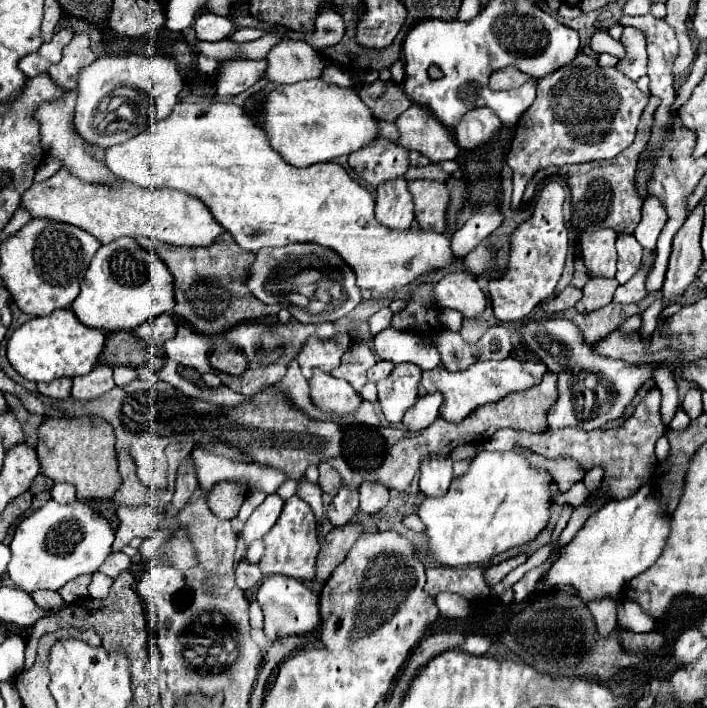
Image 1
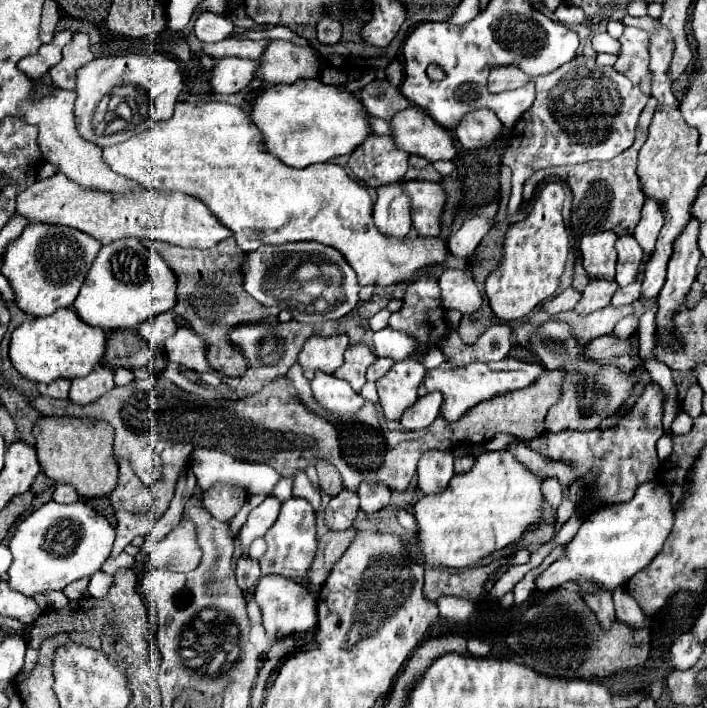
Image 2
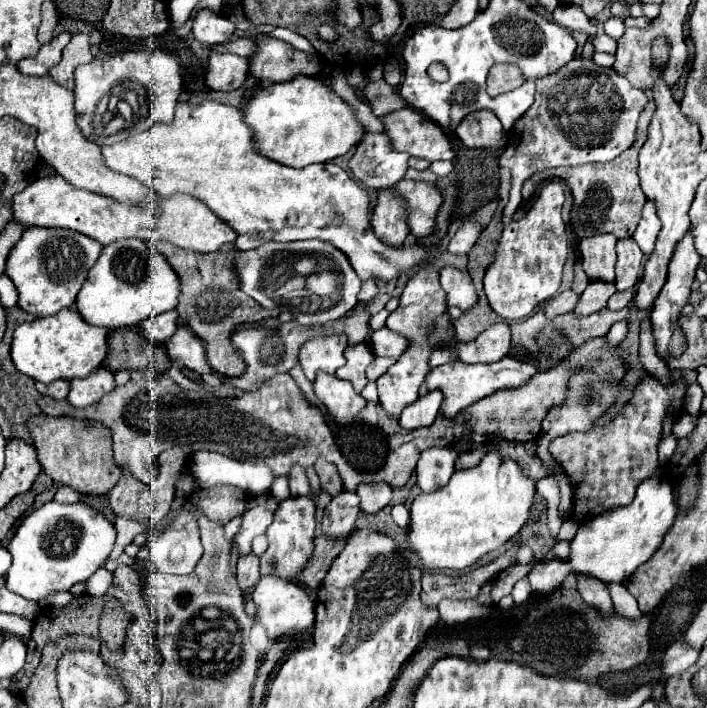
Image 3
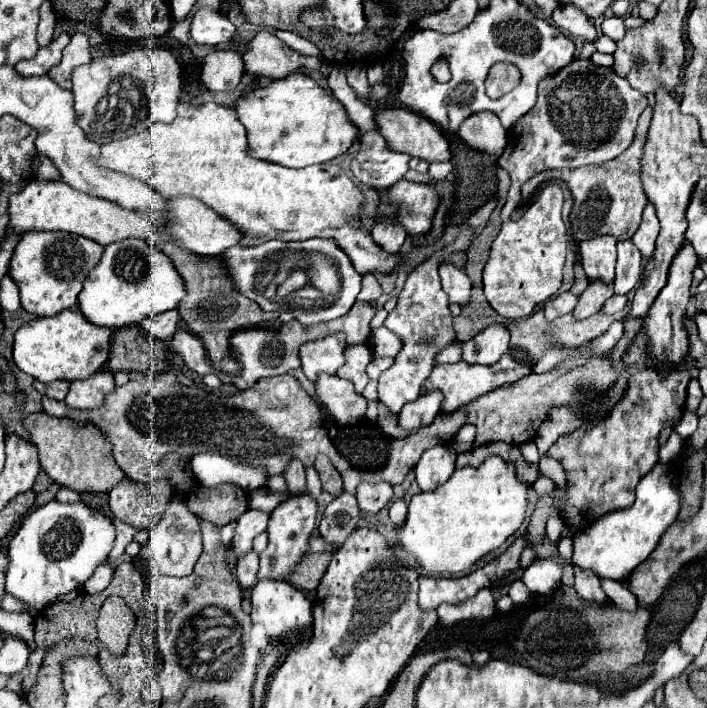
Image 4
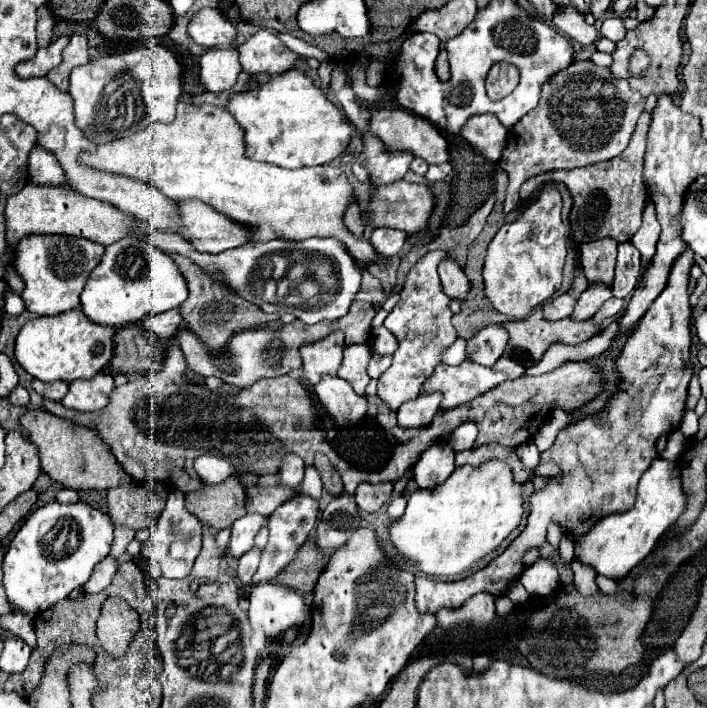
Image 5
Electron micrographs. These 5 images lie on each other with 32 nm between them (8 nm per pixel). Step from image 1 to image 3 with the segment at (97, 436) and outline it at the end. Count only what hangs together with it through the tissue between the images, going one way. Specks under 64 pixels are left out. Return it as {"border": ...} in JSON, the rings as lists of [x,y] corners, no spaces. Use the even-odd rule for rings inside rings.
{"border":[[[38,414],[28,420],[28,430],[38,450],[38,462],[42,470],[56,484],[66,484],[80,494],[106,494],[120,480],[122,470],[114,464],[112,458],[112,438],[108,428],[104,428],[102,424],[92,420],[52,418],[46,414]]]}

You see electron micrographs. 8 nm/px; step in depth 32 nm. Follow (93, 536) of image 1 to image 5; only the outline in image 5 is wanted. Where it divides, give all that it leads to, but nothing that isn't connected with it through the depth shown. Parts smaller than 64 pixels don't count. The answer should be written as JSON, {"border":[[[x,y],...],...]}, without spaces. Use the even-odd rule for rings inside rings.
{"border":[[[50,502],[38,508],[34,514],[30,514],[28,520],[22,524],[22,528],[16,532],[16,536],[12,538],[2,564],[2,570],[4,570],[2,584],[6,590],[6,600],[14,606],[14,612],[36,616],[46,608],[52,608],[58,600],[68,598],[68,594],[74,588],[82,588],[90,578],[94,566],[110,554],[112,532],[114,532],[114,526],[110,524],[108,514],[84,502],[76,502],[76,504]]]}

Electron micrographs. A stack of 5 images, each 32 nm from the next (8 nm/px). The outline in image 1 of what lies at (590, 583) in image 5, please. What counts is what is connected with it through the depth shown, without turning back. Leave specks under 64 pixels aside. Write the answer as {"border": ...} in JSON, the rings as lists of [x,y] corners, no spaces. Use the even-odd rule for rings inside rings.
{"border":[[[604,598],[604,600],[592,600],[588,602],[588,608],[596,620],[596,626],[598,626],[598,632],[602,636],[610,634],[614,628],[616,628],[616,606],[614,606],[614,600],[612,598]]]}

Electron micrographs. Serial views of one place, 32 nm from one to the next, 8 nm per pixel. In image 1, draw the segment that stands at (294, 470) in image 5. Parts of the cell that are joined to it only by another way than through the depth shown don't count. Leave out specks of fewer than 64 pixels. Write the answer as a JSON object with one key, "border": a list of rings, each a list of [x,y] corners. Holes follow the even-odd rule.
{"border":[[[302,476],[302,478],[298,478],[298,490],[296,490],[296,494],[312,506],[312,510],[316,514],[316,520],[322,522],[322,518],[324,518],[324,510],[322,510],[322,490],[318,486],[310,484],[306,480],[306,476]]]}

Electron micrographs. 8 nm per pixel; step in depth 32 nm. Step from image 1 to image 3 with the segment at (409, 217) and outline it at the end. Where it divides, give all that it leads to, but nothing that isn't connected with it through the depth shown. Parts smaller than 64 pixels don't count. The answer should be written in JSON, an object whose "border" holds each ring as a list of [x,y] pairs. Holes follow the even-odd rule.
{"border":[[[394,188],[378,192],[378,204],[372,216],[372,228],[384,244],[400,248],[408,236],[406,228],[406,204],[394,194]]]}

